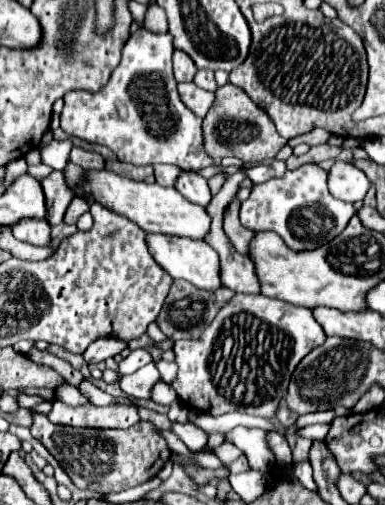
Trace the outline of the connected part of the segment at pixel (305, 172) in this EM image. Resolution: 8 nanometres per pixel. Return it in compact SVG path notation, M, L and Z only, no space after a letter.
M305 164L297 170L287 170L285 176L281 176L281 178L273 178L273 180L253 186L251 196L245 202L241 202L241 208L239 208L239 220L245 228L249 228L253 232L273 230L283 238L283 242L291 250L315 250L321 244L331 242L335 236L339 236L345 230L351 216L353 216L353 206L331 196L329 186L327 186L327 170L323 170L317 164Z

